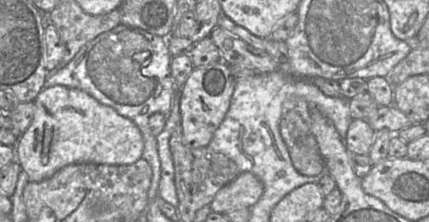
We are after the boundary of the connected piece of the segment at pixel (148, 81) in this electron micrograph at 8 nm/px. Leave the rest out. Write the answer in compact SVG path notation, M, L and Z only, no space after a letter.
M119 24L85 44L67 64L50 71L45 83L46 87L64 85L81 89L137 125L144 139L142 158L152 168L149 200L158 197L161 178L157 140L150 132L149 117L157 112L167 117L173 106L177 89L171 74L172 57L167 38Z

